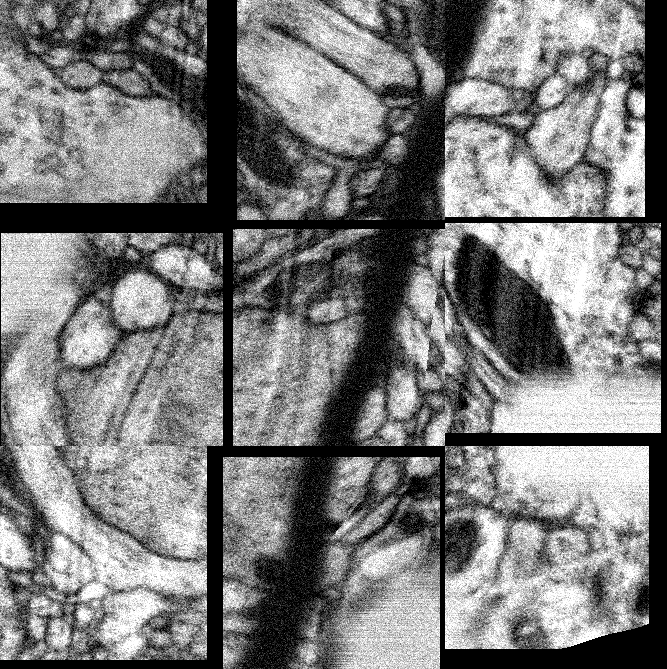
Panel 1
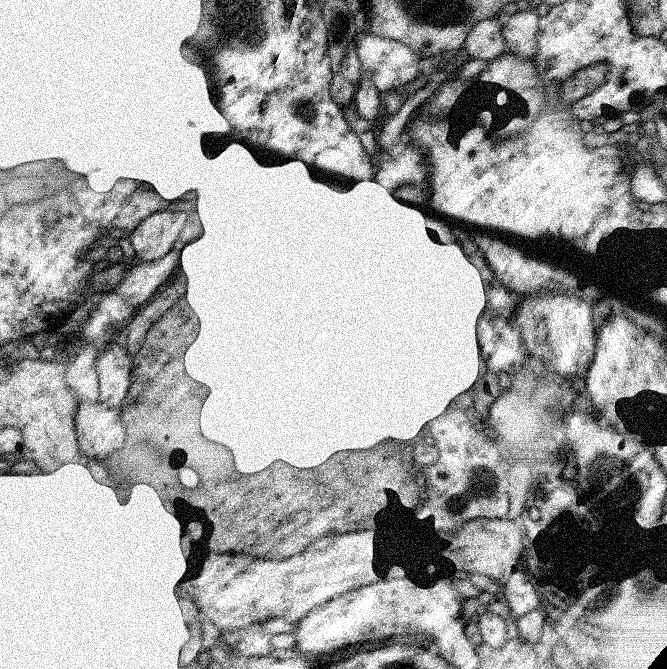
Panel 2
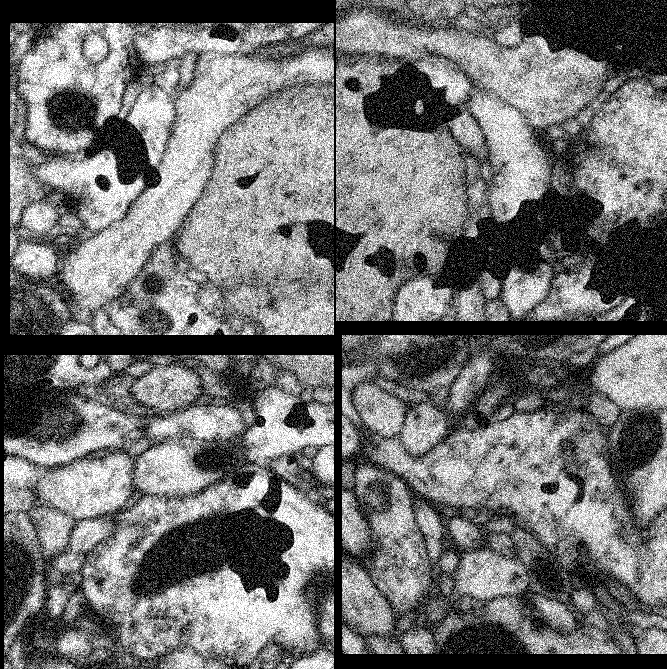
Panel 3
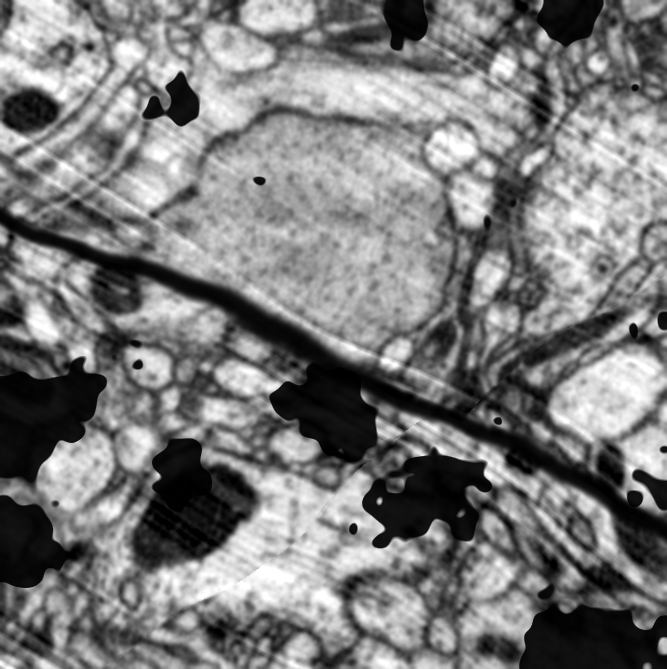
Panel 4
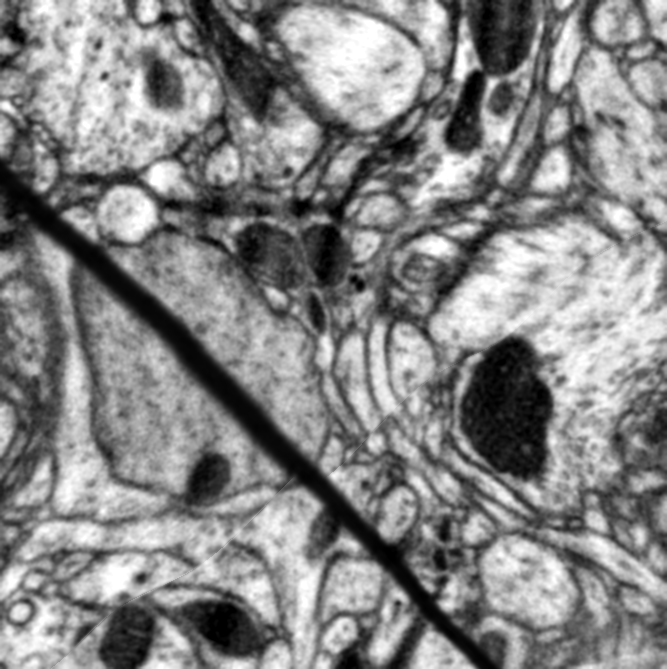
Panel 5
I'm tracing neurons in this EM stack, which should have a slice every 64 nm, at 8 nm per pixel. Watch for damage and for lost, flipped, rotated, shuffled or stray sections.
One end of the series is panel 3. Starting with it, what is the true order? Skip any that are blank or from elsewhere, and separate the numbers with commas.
3, 2, 4, 1, 5

